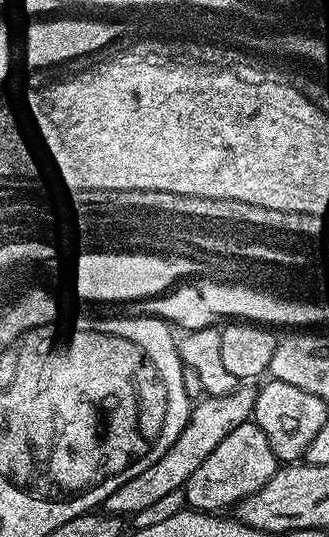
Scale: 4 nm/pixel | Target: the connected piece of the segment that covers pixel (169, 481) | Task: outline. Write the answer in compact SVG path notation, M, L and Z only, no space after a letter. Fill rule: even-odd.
M239 385L227 395L199 398L191 406L188 421L180 437L176 437L176 441L168 449L168 453L164 453L164 457L160 457L156 465L148 465L148 469L144 469L140 477L132 477L132 481L122 483L120 489L113 491L104 500L105 510L119 517L133 517L140 513L140 509L161 501L168 493L183 490L188 477L192 477L192 473L196 473L196 469L204 465L208 453L212 453L212 449L216 449L216 445L220 445L220 441L224 441L224 437L228 437L228 433L232 433L236 425L247 422L253 416L255 394L253 386Z

